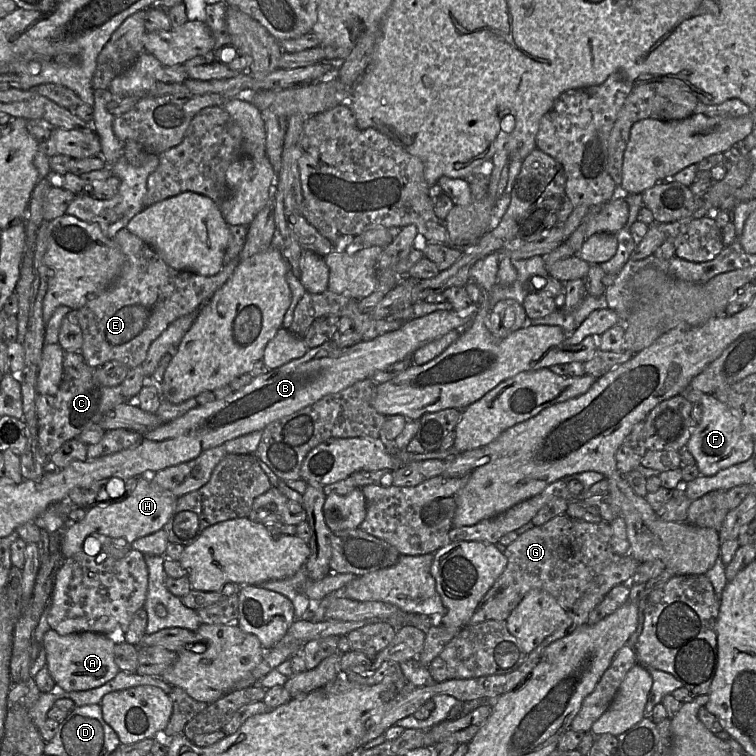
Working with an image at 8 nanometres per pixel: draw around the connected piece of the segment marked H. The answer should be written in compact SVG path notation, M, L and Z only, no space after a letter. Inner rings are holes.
M151 476L137 478L134 489L108 501L97 502L87 510L83 520L69 523L62 531L61 554L63 559L72 557L83 546L89 535L100 534L111 538L124 538L130 545L138 538L150 535L164 527L172 515L178 497L156 485Z

